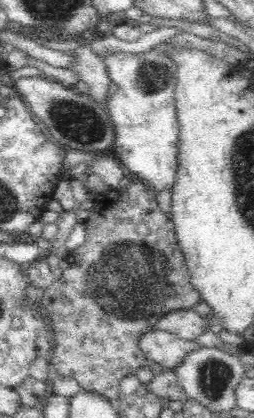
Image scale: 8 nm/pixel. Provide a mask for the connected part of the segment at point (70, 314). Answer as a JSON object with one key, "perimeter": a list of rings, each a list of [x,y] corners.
{"perimeter":[[[131,182],[127,188],[117,187],[112,190],[100,194],[100,198],[94,202],[93,207],[89,210],[88,217],[82,221],[86,228],[85,241],[80,248],[71,252],[67,257],[68,268],[62,271],[60,278],[56,279],[47,289],[44,296],[39,302],[38,308],[43,322],[50,331],[50,355],[49,361],[55,366],[55,369],[62,377],[74,379],[80,383],[82,390],[100,392],[102,396],[110,398],[110,401],[116,402],[120,396],[121,380],[127,376],[136,375],[140,368],[147,366],[149,357],[142,352],[140,342],[142,336],[156,330],[158,321],[166,315],[174,311],[185,311],[191,309],[195,304],[200,302],[198,293],[191,286],[190,273],[185,266],[184,256],[179,251],[176,240],[174,225],[170,216],[166,216],[158,207],[157,200],[148,200],[147,193],[144,192],[143,185]]]}

